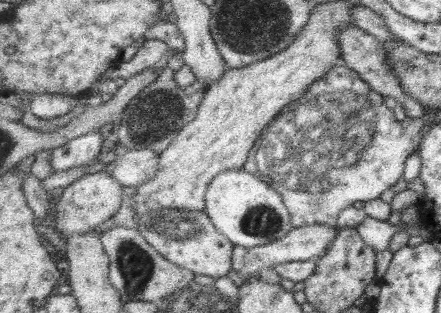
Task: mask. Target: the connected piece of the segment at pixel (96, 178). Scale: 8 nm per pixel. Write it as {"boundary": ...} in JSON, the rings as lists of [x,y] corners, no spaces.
{"boundary":[[[104,170],[83,175],[64,189],[59,200],[55,202],[50,224],[54,230],[62,232],[64,238],[71,233],[88,233],[117,214],[125,197],[123,186],[124,184],[121,184],[111,172],[107,173]]]}

